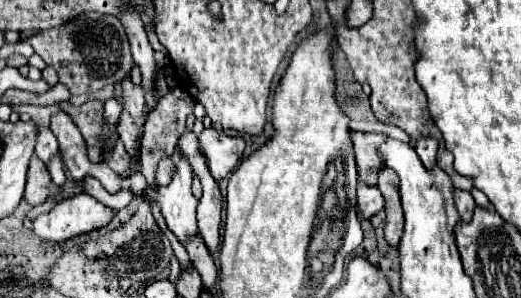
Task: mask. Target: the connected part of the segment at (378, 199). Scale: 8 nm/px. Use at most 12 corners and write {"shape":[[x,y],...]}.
{"shape":[[358,185],[358,215],[372,219],[384,209],[376,185]]}

